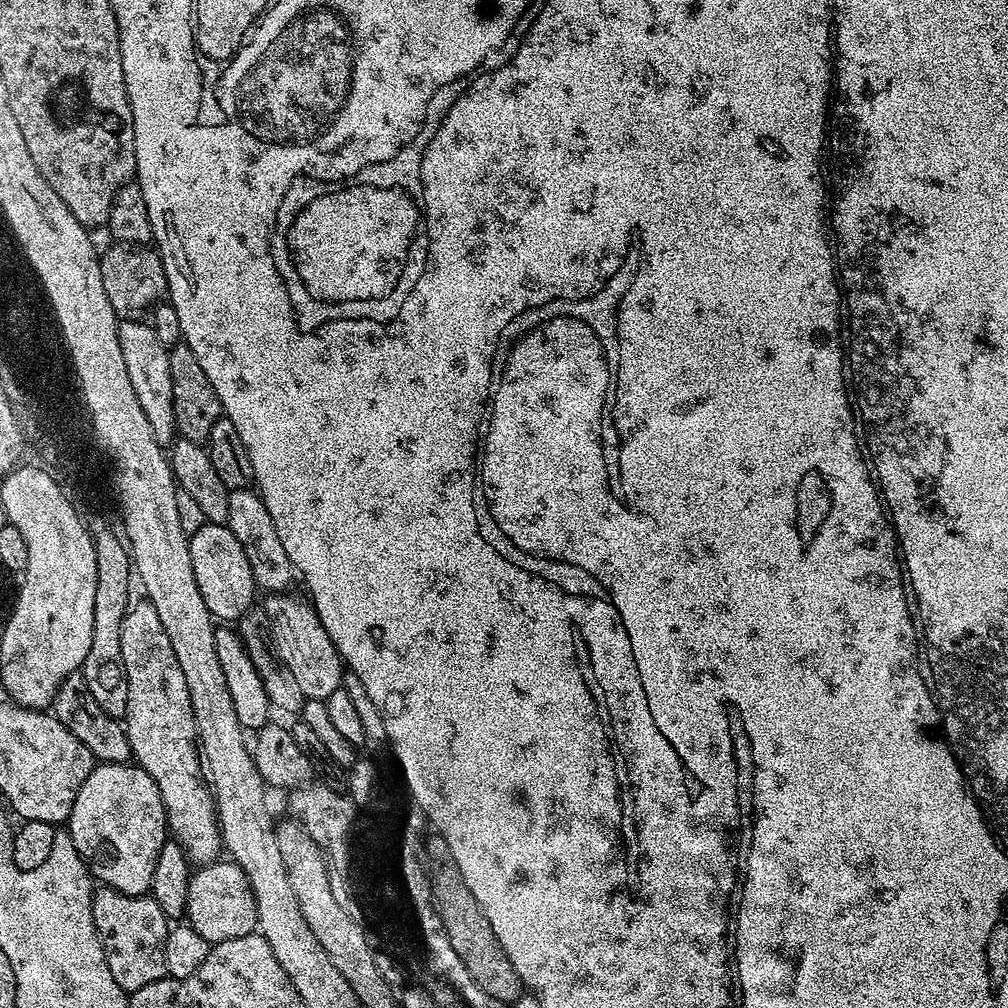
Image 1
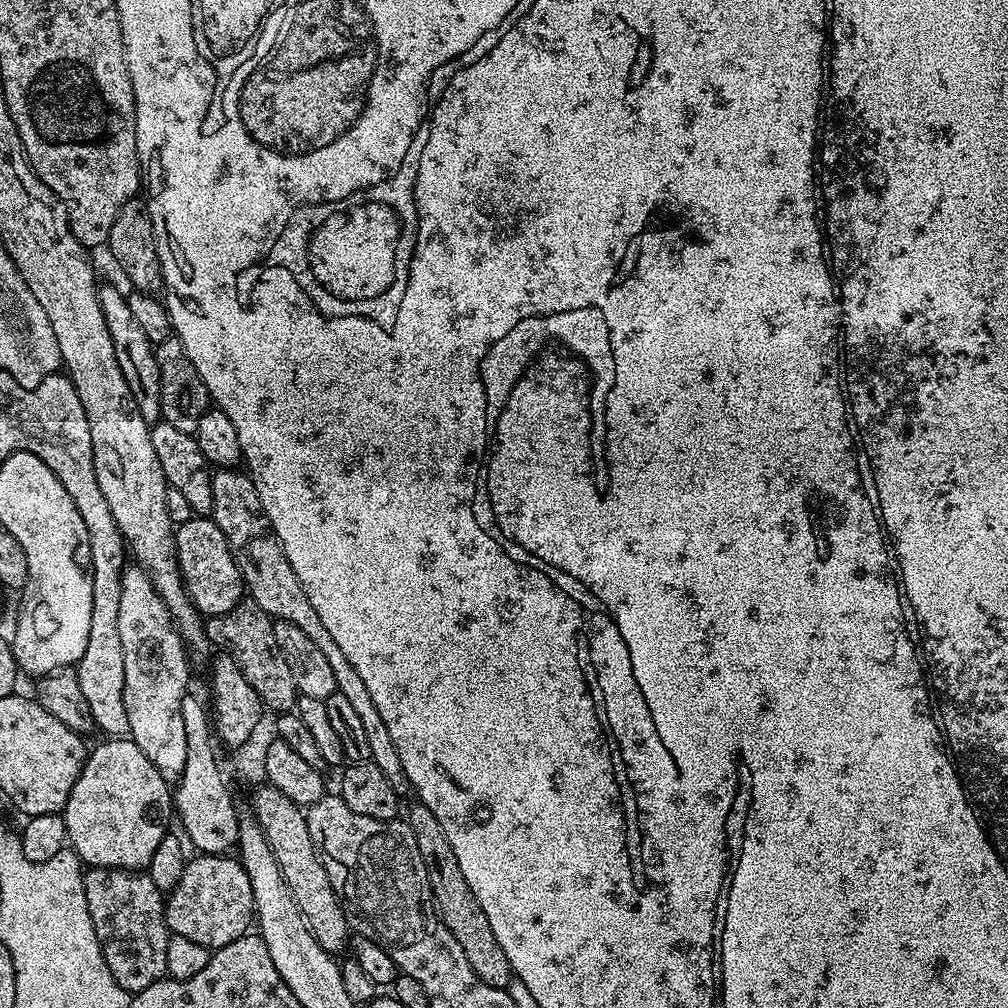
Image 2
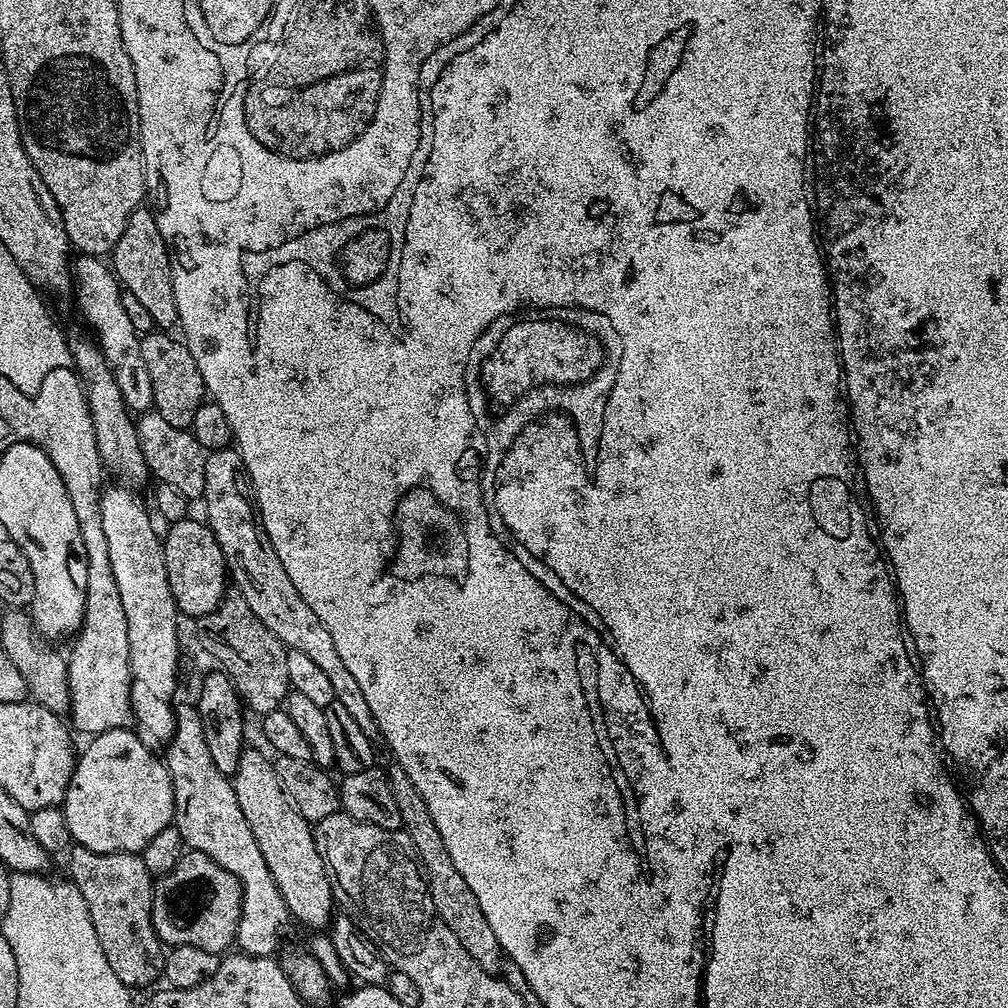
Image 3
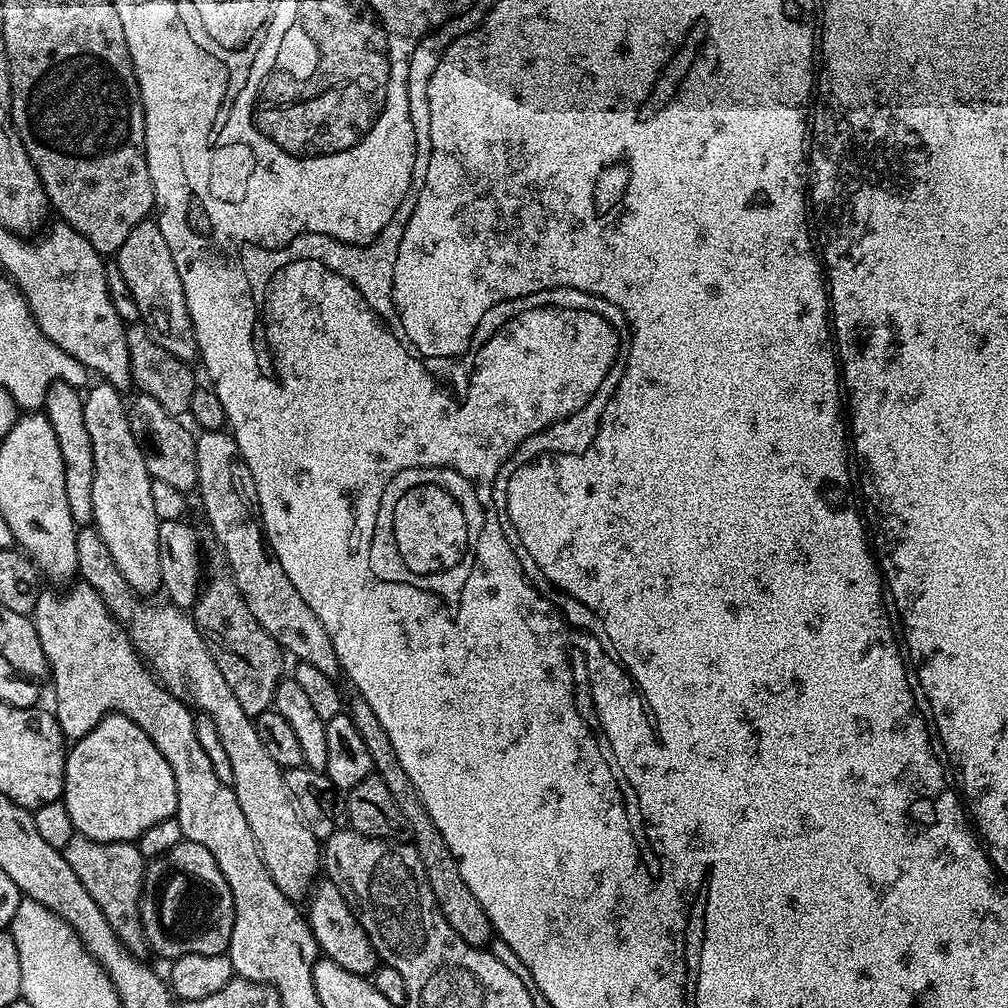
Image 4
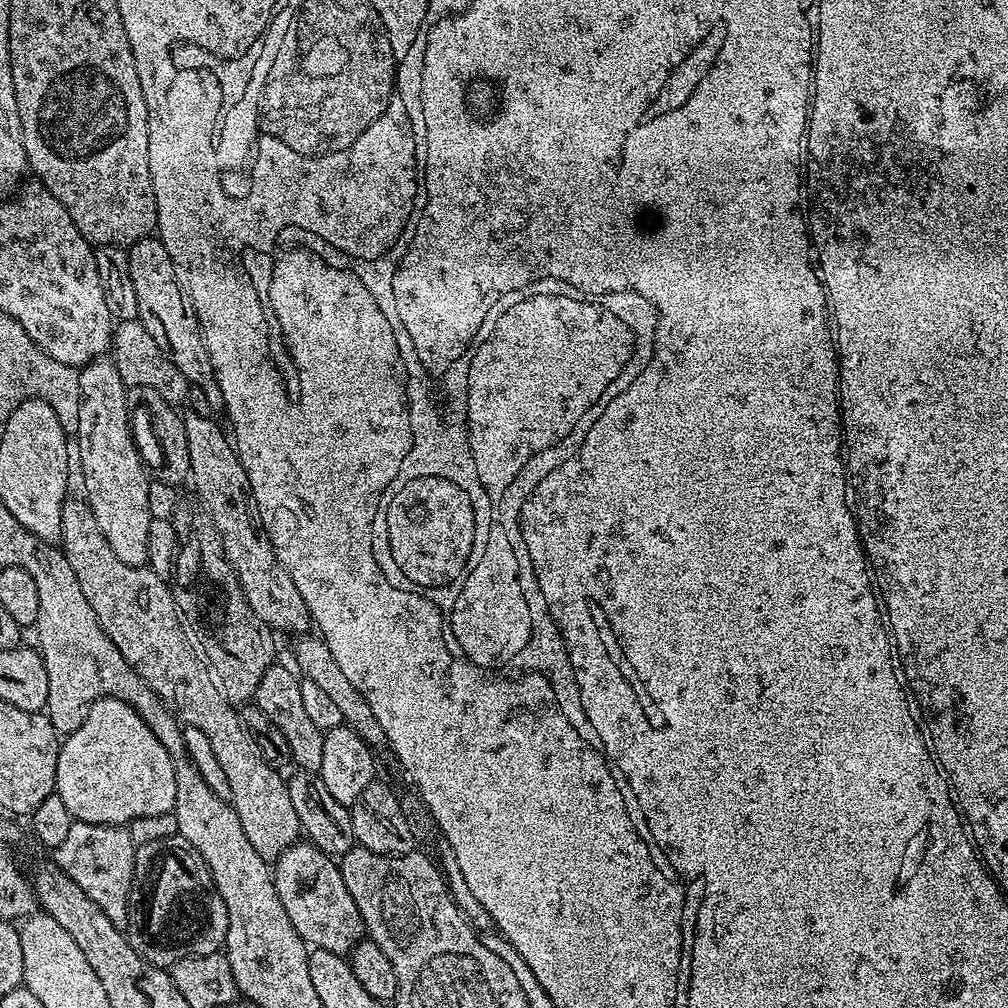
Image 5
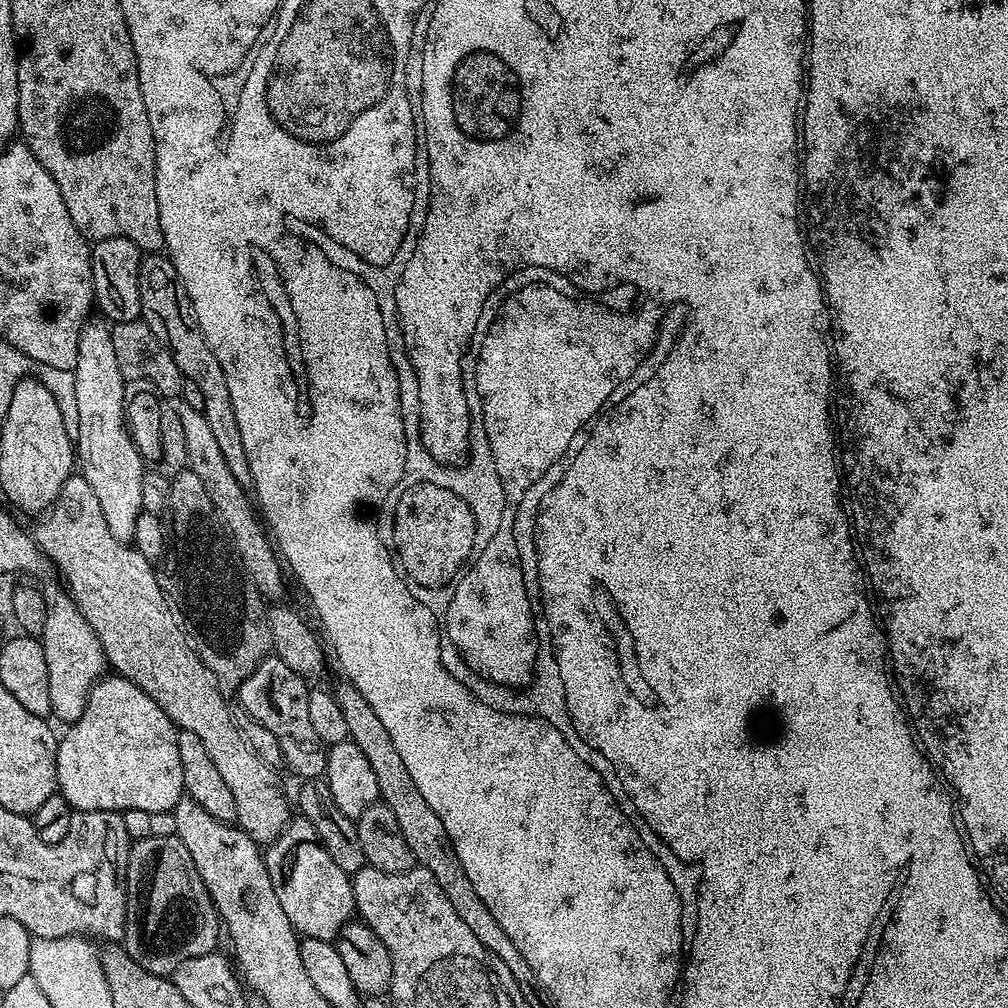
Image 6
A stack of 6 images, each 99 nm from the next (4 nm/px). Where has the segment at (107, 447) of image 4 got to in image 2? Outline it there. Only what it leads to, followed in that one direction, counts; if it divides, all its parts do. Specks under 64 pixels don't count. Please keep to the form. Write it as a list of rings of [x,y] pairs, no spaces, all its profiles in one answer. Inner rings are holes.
[[[139,566],[125,567],[122,574],[118,638],[122,638],[127,735],[136,743],[138,750],[154,762],[164,780],[175,782],[186,766],[186,726],[182,718],[182,702],[189,691],[189,653],[176,631],[171,614],[166,610],[166,604],[162,602],[158,590],[154,590],[154,582],[150,582],[148,573]]]

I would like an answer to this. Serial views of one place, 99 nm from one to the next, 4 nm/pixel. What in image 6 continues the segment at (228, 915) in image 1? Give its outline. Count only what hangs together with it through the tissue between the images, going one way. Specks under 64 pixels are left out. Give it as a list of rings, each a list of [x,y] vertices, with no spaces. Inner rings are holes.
[[[176,835],[137,840],[129,847],[126,891],[128,905],[122,946],[128,956],[150,974],[171,977],[172,971],[186,962],[186,958],[198,958],[217,951],[220,936],[222,940],[220,915],[206,890],[206,882],[202,882],[202,874],[198,874],[198,866],[194,866],[194,858],[190,858],[190,850],[182,846]]]

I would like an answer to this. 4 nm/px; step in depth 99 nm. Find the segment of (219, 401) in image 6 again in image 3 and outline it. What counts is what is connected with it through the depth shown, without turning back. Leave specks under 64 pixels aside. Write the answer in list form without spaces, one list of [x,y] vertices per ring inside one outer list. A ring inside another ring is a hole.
[[[148,206],[135,208],[125,222],[122,238],[110,253],[110,267],[120,281],[123,291],[134,294],[142,307],[150,313],[153,325],[160,330],[168,330],[177,323],[174,286],[172,285],[173,257],[158,230],[156,212]]]

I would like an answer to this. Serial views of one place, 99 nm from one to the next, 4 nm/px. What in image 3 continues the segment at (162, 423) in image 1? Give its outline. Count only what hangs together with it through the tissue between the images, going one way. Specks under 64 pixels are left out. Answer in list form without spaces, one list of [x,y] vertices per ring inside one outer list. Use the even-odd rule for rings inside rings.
[[[77,255],[74,260],[75,292],[76,304],[85,322],[96,331],[95,343],[100,345],[100,352],[114,374],[114,382],[118,382],[118,390],[122,390],[129,412],[143,414],[149,411],[152,408],[152,387],[150,374],[146,374],[146,362],[142,362],[140,353],[141,333],[134,330],[126,315],[126,306],[122,306],[124,292],[115,272],[101,257]]]

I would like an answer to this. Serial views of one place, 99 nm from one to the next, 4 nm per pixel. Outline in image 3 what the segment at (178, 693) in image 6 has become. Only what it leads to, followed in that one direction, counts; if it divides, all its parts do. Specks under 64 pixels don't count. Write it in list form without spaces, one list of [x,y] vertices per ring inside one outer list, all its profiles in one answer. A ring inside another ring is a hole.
[[[245,750],[231,781],[238,807],[246,817],[250,834],[254,834],[254,842],[258,842],[258,850],[262,850],[262,858],[266,858],[266,866],[286,902],[289,917],[308,928],[327,929],[334,919],[332,883],[314,842],[313,825],[286,798],[275,763],[260,752]]]

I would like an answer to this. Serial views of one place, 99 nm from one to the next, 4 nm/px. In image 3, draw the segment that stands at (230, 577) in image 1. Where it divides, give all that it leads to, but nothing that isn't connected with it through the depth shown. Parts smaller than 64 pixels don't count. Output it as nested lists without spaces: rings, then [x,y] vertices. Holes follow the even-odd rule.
[[[185,518],[168,524],[168,533],[163,533],[162,543],[166,578],[170,582],[170,594],[174,594],[177,613],[181,617],[199,618],[210,614],[224,601],[230,577],[228,566],[224,562],[222,546],[218,546],[218,538],[214,538],[203,519],[192,519]]]

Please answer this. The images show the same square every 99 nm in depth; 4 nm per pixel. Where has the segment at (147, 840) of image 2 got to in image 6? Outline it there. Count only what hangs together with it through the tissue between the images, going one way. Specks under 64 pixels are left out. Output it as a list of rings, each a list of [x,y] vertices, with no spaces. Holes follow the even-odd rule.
[[[105,675],[90,690],[86,710],[82,718],[67,725],[65,736],[59,737],[56,746],[56,782],[59,795],[70,802],[77,812],[86,810],[110,810],[124,813],[126,810],[166,810],[172,811],[176,803],[185,795],[182,778],[182,758],[178,758],[178,729],[146,694],[134,682],[125,676]]]

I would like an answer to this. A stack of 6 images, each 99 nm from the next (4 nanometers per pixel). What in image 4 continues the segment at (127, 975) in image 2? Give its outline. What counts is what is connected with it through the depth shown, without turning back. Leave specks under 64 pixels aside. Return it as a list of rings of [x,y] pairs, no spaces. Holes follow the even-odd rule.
[[[77,834],[70,838],[70,842],[62,851],[66,862],[70,862],[74,874],[78,874],[78,882],[82,882],[82,886],[86,886],[90,898],[94,898],[94,902],[98,902],[98,910],[102,910],[102,914],[106,914],[106,922],[110,922],[114,934],[130,949],[133,956],[143,957],[149,951],[148,941],[144,939],[140,921],[140,892],[144,889],[146,861],[139,847],[132,842],[98,842],[94,838],[86,838]]]

